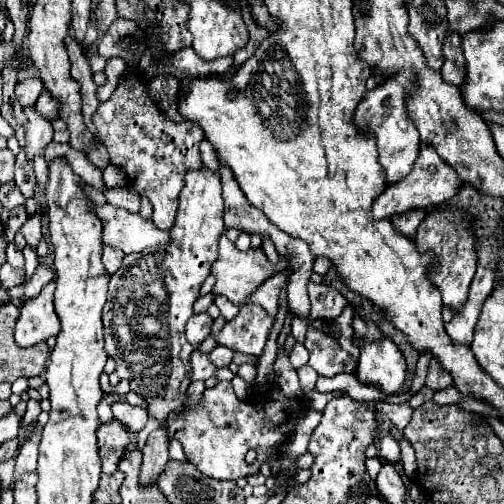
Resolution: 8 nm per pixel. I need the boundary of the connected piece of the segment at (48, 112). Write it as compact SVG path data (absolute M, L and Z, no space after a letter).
M47 90L41 92L41 96L39 96L37 102L33 104L33 108L35 108L37 114L45 116L47 120L57 120L57 118L59 118L59 114L57 114L57 100L55 100L53 96L49 96Z

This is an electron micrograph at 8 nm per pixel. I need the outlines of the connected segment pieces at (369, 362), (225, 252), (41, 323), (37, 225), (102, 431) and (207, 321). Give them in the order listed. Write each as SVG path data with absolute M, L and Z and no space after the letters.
M389 338L361 346L361 356L355 368L355 378L361 384L379 386L385 394L395 394L403 388L405 374L405 358Z
M225 229L221 238L219 238L219 258L215 260L211 274L215 274L217 282L213 286L215 294L227 296L235 306L245 306L245 302L251 298L251 294L261 286L261 282L265 282L265 278L271 278L273 274L285 270L289 266L289 258L287 256L279 256L277 262L271 262L263 248L251 248L247 252L241 252L235 248L235 244L226 236Z
M49 282L37 298L27 300L21 306L19 320L15 324L15 342L29 348L37 342L45 342L49 336L59 334L59 318L53 306L55 282Z
M35 214L33 218L29 218L29 220L21 226L19 232L25 236L27 244L29 244L33 250L37 250L37 244L39 244L39 240L41 240L41 236L43 236L43 226L41 226L39 214Z
M113 420L111 424L103 424L97 430L97 440L99 440L99 456L101 456L101 468L105 474L113 474L117 470L117 460L129 446L131 438L127 430Z
M201 312L201 314L193 314L187 322L187 340L193 348L197 348L211 332L211 316L207 312Z

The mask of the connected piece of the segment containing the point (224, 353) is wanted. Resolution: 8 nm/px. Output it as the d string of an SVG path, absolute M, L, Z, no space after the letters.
M217 346L213 352L211 352L211 358L213 358L213 364L215 366L229 366L231 360L233 360L233 350L225 348L225 346Z

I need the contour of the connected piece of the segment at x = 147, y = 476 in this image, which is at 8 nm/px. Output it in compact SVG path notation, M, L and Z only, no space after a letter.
M157 428L155 432L151 432L143 448L143 464L141 464L141 474L139 474L141 486L157 484L157 478L161 476L165 464L169 462L167 448L169 448L167 430Z

